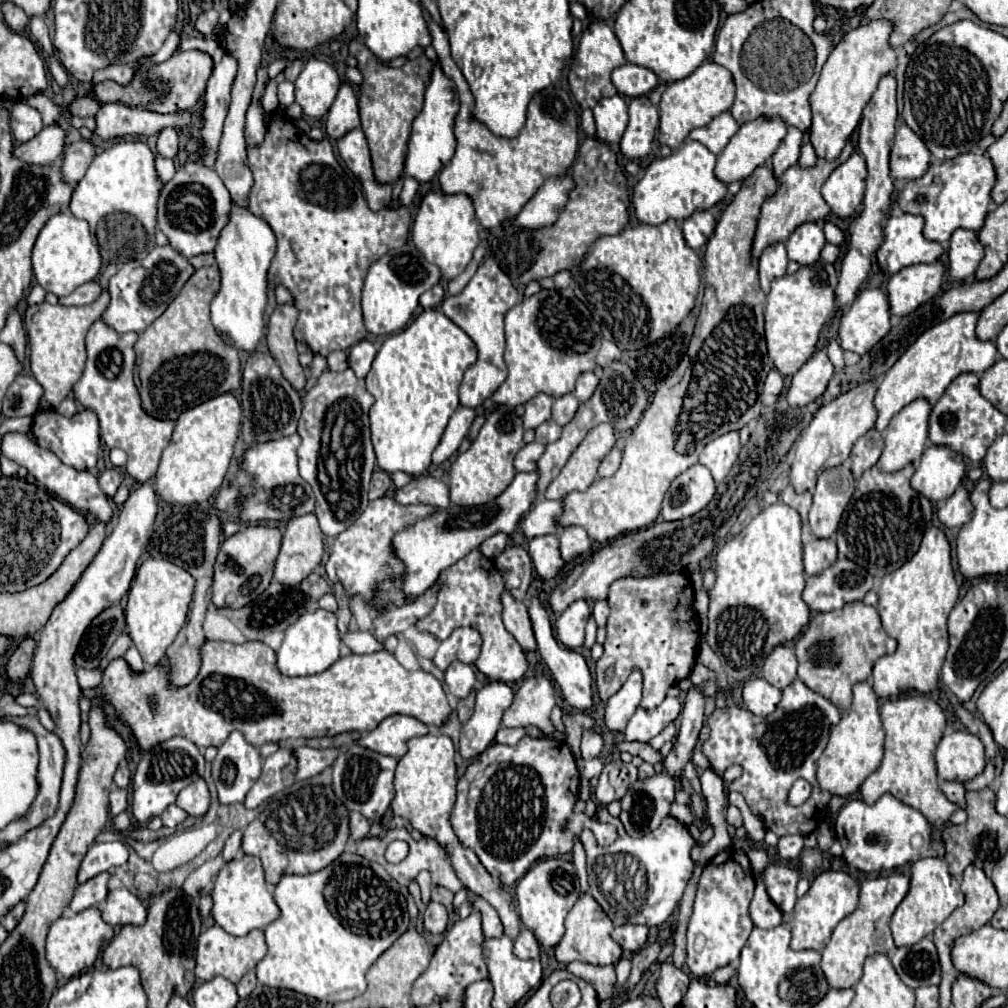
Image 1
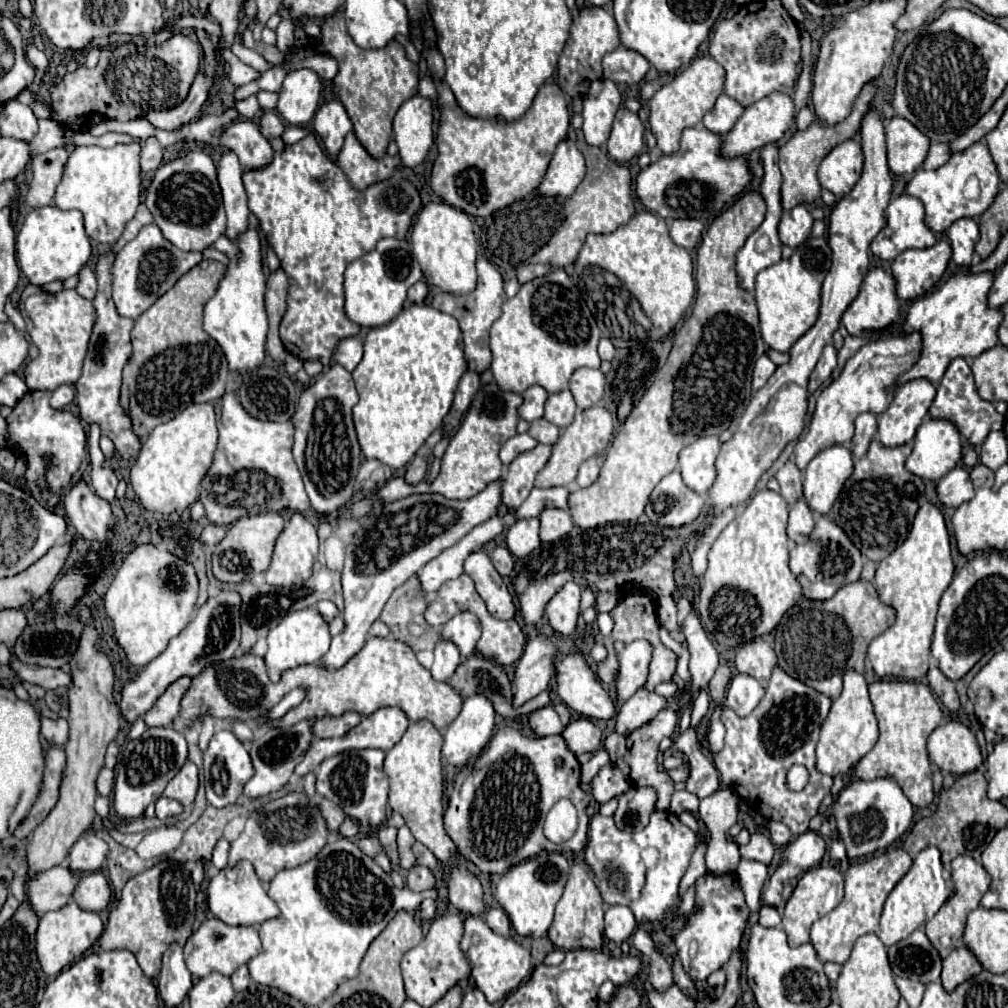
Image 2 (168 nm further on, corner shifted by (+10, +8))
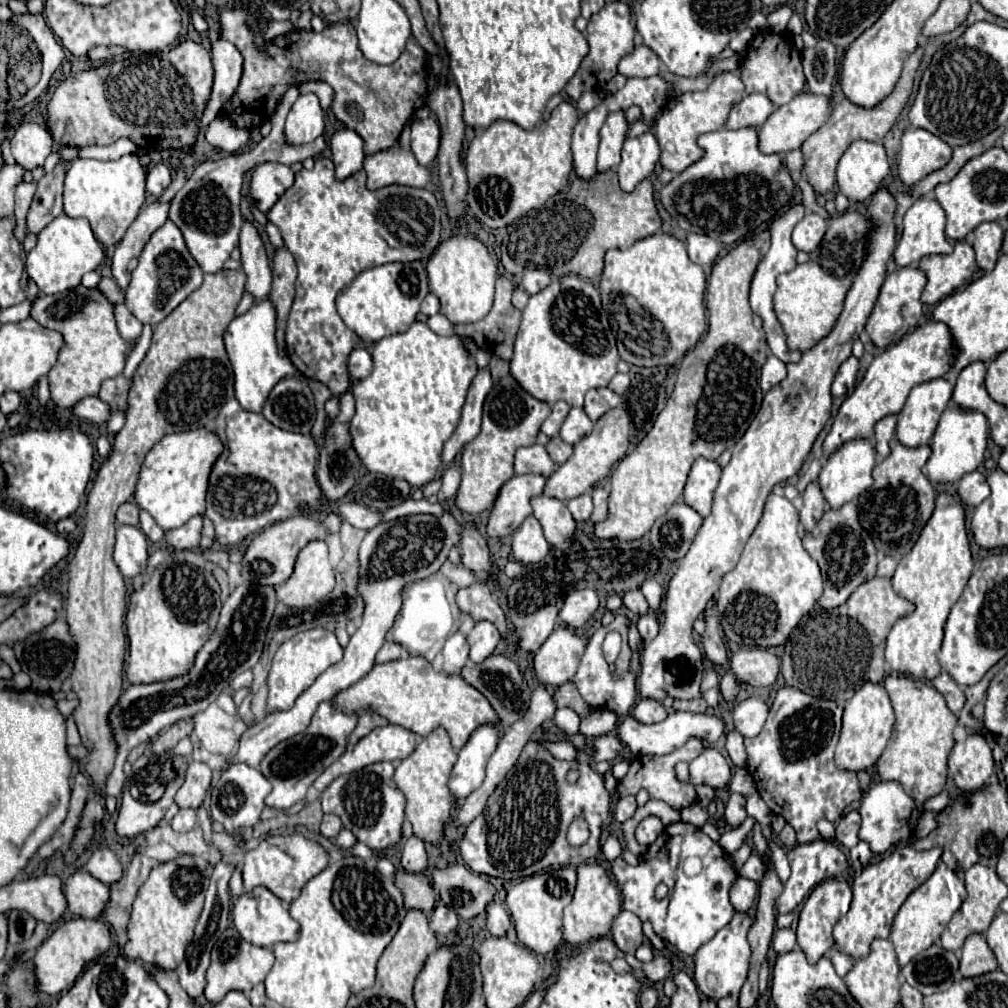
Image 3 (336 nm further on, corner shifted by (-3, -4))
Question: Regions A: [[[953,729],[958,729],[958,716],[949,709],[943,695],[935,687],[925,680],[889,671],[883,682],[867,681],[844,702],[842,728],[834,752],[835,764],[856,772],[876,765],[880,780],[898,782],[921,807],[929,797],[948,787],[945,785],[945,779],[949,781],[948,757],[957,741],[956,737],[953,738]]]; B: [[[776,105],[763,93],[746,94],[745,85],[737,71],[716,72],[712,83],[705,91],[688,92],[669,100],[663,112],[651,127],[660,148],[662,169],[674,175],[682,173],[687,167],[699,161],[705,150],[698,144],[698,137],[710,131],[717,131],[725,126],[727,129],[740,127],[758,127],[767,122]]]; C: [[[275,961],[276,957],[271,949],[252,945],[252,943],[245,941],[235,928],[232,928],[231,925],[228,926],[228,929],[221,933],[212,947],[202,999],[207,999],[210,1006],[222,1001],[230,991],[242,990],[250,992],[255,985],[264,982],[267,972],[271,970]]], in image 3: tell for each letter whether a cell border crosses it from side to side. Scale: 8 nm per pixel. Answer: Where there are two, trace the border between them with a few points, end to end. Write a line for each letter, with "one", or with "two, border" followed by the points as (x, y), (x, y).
A: two, border (883, 682), (895, 720), (889, 740), (875, 762), (876, 764)
B: two, border (746, 95), (730, 109), (725, 125)
C: one

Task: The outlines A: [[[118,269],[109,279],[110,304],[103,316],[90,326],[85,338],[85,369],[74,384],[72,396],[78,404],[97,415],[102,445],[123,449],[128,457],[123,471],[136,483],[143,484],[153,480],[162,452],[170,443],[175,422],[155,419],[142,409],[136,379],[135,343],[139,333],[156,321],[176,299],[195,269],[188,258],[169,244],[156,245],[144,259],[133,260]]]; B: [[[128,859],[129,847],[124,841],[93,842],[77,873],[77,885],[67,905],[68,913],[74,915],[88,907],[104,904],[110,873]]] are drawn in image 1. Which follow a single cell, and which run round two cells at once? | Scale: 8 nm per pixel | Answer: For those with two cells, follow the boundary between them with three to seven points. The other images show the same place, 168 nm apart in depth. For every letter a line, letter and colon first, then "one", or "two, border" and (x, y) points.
A: two, border (102, 317), (117, 332), (135, 331), (138, 334)
B: two, border (109, 873), (107, 871), (99, 872), (84, 882), (77, 884)

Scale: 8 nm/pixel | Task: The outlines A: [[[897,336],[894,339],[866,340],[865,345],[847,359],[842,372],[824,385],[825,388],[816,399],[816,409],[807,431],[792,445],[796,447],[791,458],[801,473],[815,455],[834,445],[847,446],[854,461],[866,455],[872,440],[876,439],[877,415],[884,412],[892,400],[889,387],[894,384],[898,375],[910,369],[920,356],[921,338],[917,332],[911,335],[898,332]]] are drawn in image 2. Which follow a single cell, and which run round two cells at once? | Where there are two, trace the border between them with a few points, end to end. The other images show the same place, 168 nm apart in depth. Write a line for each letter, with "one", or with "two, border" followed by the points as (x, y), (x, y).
A: two, border (876, 415), (873, 412), (862, 412), (854, 420), (854, 431), (847, 445)

